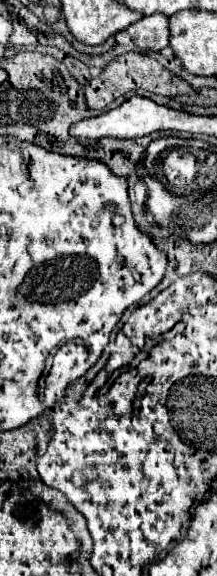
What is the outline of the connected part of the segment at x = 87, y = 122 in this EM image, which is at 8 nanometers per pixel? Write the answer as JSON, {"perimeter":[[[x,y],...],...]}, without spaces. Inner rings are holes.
{"perimeter":[[[133,96],[119,108],[113,108],[95,118],[85,118],[85,120],[75,122],[69,128],[69,134],[75,138],[139,138],[139,136],[145,136],[145,134],[151,134],[157,130],[173,130],[177,126],[177,120],[181,124],[179,116],[191,116],[191,114],[175,112],[173,108],[155,104],[151,98],[145,98],[145,96]]]}

